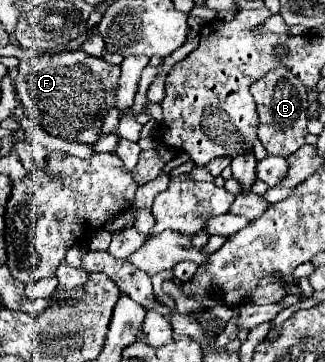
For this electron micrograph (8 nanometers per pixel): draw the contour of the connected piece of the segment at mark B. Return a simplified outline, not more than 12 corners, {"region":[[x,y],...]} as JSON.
{"region":[[288,69],[250,87],[258,137],[288,157],[308,135],[306,87]]}

